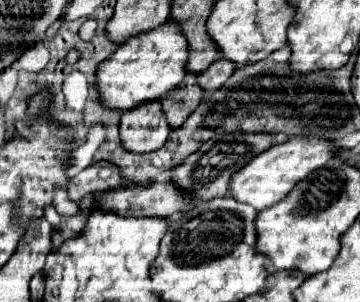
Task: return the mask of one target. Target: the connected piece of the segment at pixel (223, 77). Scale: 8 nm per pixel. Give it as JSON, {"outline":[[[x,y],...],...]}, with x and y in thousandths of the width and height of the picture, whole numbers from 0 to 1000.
{"outline":[[[606,199],[572,238],[550,245],[550,285],[561,298],[594,305],[594,298],[622,285],[622,272],[644,252],[644,238],[650,238],[650,212],[639,212],[628,199]]]}

